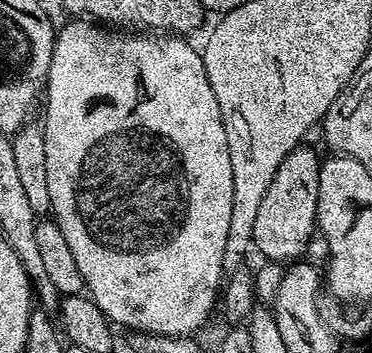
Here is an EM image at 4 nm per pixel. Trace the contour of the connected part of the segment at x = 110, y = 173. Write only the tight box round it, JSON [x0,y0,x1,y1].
[42,17,234,336]

